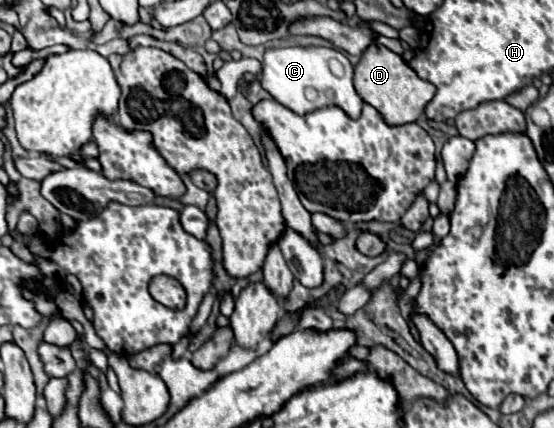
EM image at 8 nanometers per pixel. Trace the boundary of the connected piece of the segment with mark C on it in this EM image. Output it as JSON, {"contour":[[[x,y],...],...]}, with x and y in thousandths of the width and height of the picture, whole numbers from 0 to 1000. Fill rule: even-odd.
{"contour":[[[523,107],[523,112],[487,112],[473,136],[473,206],[502,234],[509,248],[523,252],[534,266],[556,266],[585,248],[610,248],[632,276],[646,276],[653,257],[653,229],[643,220],[635,196],[639,159],[628,136],[606,117],[588,107]],[[599,140],[617,154],[617,173],[603,173]]]}

